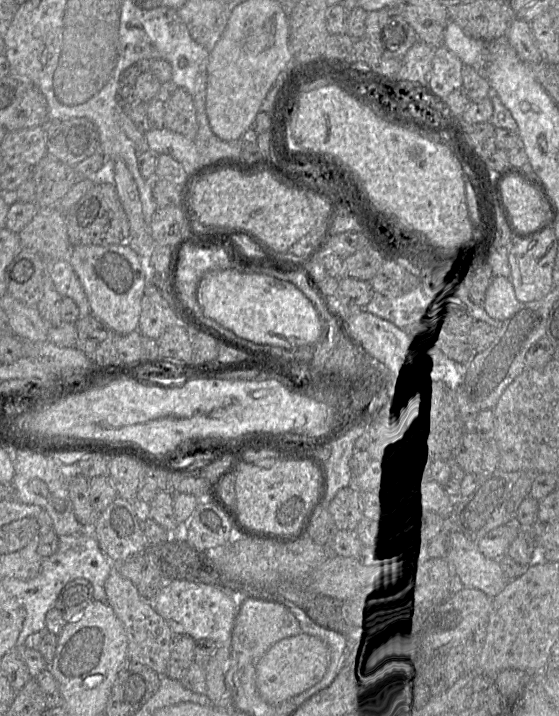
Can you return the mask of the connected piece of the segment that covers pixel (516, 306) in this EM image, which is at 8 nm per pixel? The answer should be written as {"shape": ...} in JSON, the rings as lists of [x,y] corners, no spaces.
{"shape":[[[494,277],[484,299],[486,314],[495,322],[502,323],[521,308],[510,278]]]}

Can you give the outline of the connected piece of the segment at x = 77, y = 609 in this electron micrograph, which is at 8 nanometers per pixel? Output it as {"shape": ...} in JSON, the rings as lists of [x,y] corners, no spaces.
{"shape":[[[86,579],[68,582],[59,592],[55,608],[68,623],[82,614],[85,607],[94,600],[93,587]]]}

